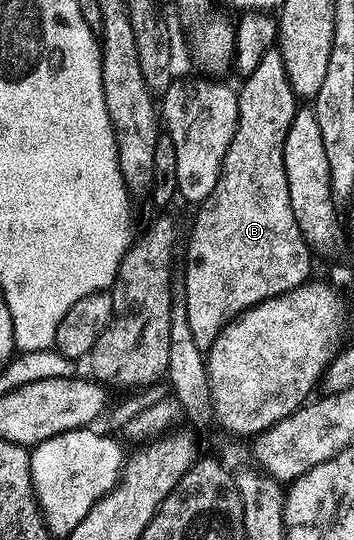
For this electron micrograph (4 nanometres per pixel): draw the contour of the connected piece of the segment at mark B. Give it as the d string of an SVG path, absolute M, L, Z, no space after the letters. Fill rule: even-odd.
M273 51L262 55L262 63L254 67L243 78L244 86L238 89L238 127L234 131L234 139L230 139L230 147L226 151L226 159L222 163L222 171L218 183L214 183L214 191L210 191L208 198L199 202L196 218L192 221L192 238L188 241L188 271L183 272L186 283L186 319L190 319L190 332L194 335L194 343L202 350L211 349L218 339L218 335L245 309L253 309L258 303L266 299L274 299L294 287L305 284L309 280L308 272L312 269L312 257L310 246L305 241L298 223L294 219L294 211L290 211L290 187L286 187L286 163L284 162L284 148L286 147L286 135L290 131L290 123L294 123L294 115L298 108L298 98L290 83L286 79L286 67L282 63L282 55L279 51Z

